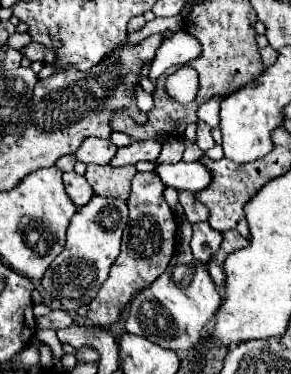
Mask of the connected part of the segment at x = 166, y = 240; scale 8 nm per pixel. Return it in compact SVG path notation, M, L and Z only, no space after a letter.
M138 172L134 176L132 190L128 196L130 218L122 236L122 252L112 264L110 276L102 284L98 296L88 306L88 318L92 320L92 324L96 326L114 324L118 320L122 306L132 298L132 294L138 288L152 284L158 276L162 276L162 272L166 270L166 264L170 264L176 252L178 226L176 226L172 210L168 208L164 200L164 188L166 186L162 184L162 180L158 180L156 172Z

